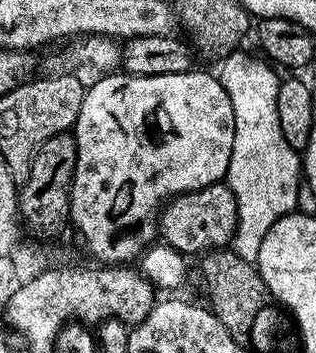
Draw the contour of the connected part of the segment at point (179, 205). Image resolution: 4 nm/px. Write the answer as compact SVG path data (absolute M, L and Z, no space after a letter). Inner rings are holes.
M219 182L166 201L158 218L158 231L170 248L193 258L207 250L227 247L236 234L237 221L238 208L234 205L232 190L229 184Z

